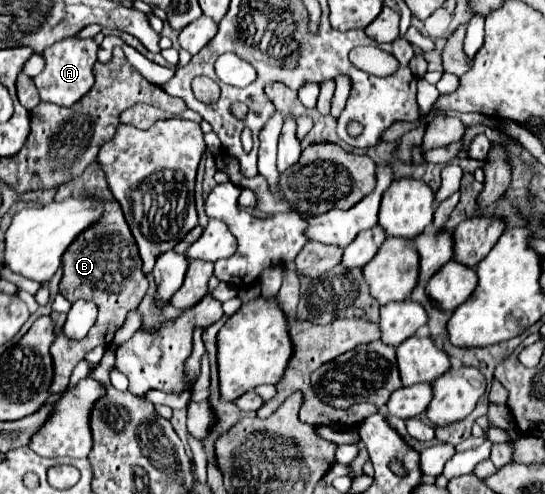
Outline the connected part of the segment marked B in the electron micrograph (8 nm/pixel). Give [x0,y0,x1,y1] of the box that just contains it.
[50,163,148,395]

